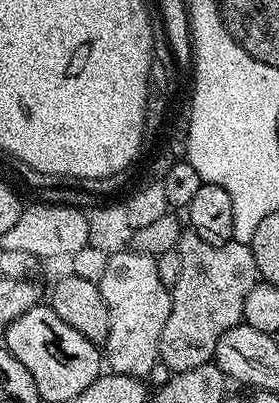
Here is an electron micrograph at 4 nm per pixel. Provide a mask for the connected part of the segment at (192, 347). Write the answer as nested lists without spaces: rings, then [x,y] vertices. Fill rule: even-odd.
[[[193,230],[183,231],[176,249],[180,254],[180,278],[176,286],[170,289],[170,313],[168,322],[164,322],[164,330],[160,334],[160,350],[158,359],[170,367],[171,373],[192,370],[196,366],[204,366],[214,359],[217,343],[228,330],[243,323],[244,298],[248,298],[248,290],[259,283],[256,270],[256,258],[252,258],[249,244],[231,242],[212,246],[204,242]]]

